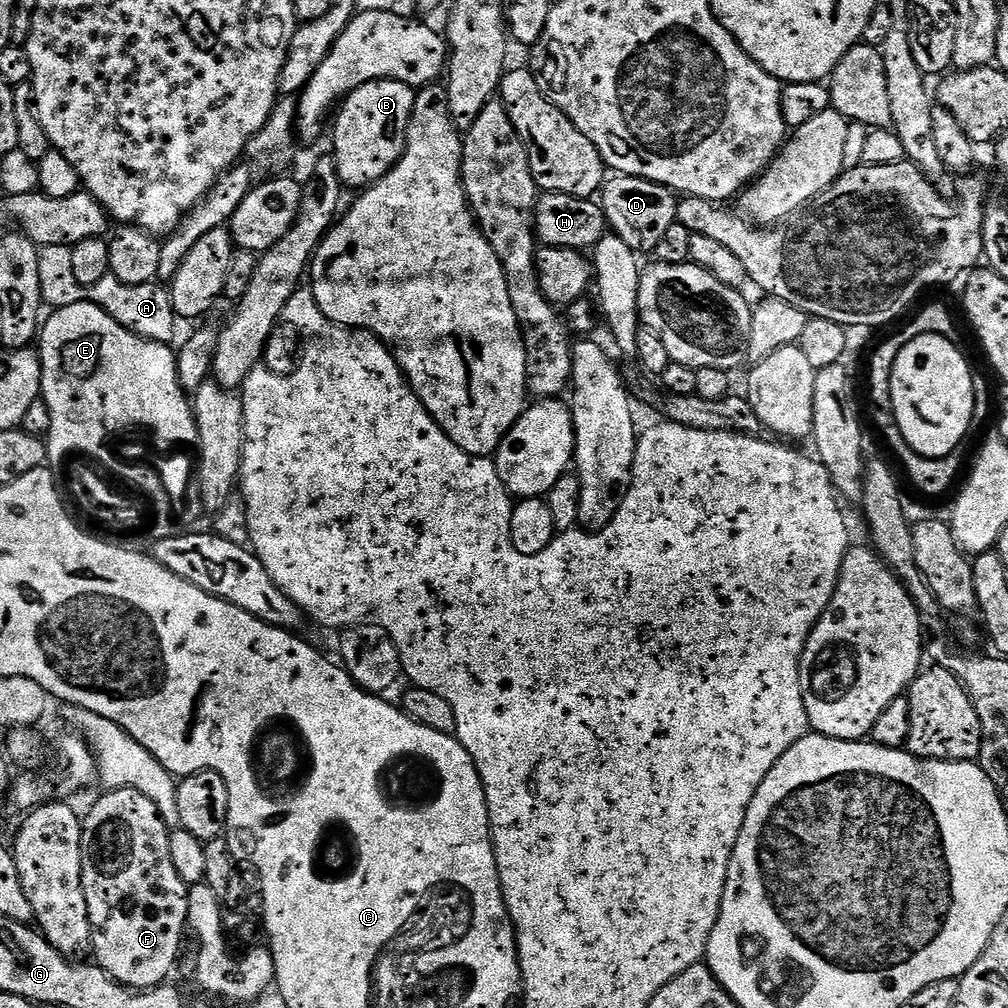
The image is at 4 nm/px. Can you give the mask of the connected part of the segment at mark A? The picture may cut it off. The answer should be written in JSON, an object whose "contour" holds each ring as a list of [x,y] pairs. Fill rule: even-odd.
{"contour":[[[46,246],[40,248],[38,254],[38,283],[42,285],[42,298],[49,309],[55,310],[65,308],[71,304],[82,304],[87,301],[96,304],[118,326],[130,330],[135,336],[140,336],[143,340],[153,340],[159,344],[171,345],[172,339],[176,336],[176,324],[178,317],[174,306],[170,302],[170,294],[163,283],[153,282],[142,286],[126,286],[126,282],[118,282],[118,278],[108,275],[88,289],[83,288],[74,278],[74,270],[70,267],[71,248],[66,246]]]}

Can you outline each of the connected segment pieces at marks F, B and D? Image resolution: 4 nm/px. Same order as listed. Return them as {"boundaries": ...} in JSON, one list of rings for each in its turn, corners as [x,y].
{"boundaries":[[[[123,788],[122,790],[114,790],[113,792],[105,791],[103,793],[104,797],[89,810],[88,816],[83,817],[82,823],[84,829],[82,830],[82,890],[86,894],[86,906],[90,910],[90,926],[92,927],[92,946],[90,949],[91,955],[96,955],[94,957],[94,963],[96,967],[103,970],[107,976],[112,980],[117,980],[122,986],[127,988],[135,988],[137,990],[143,990],[146,988],[157,988],[158,985],[165,983],[169,979],[168,976],[176,968],[176,959],[180,956],[180,947],[184,944],[184,932],[186,936],[186,929],[188,928],[188,889],[189,885],[182,882],[182,878],[178,878],[178,870],[174,870],[174,861],[170,858],[170,829],[164,824],[164,819],[162,814],[158,810],[158,806],[154,806],[154,802],[150,802],[150,798],[146,798],[146,794],[138,794],[138,790],[130,790],[129,788]]],[[[372,80],[344,97],[330,128],[330,152],[336,162],[340,183],[345,189],[372,187],[402,158],[416,94],[417,89],[400,80]]],[[[616,174],[605,179],[604,186],[598,193],[598,203],[604,212],[604,219],[611,235],[622,238],[622,242],[626,242],[626,246],[630,246],[630,250],[637,254],[655,253],[658,241],[664,237],[666,230],[678,223],[677,193],[646,178]]]]}

